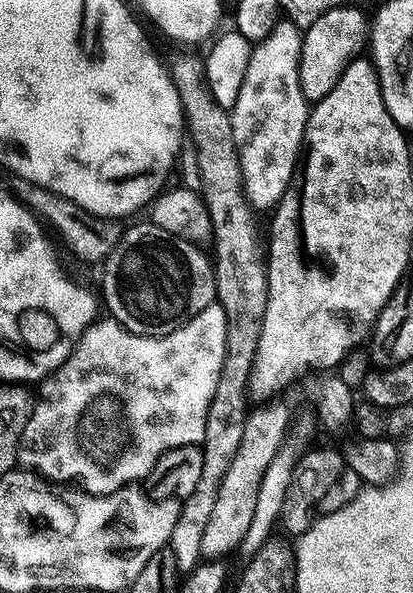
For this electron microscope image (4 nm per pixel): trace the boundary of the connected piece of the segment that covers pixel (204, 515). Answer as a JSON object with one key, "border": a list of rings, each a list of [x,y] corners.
{"border":[[[185,52],[171,62],[173,82],[177,85],[181,107],[185,113],[187,138],[197,149],[197,170],[201,173],[200,193],[205,199],[205,206],[213,220],[211,235],[211,261],[213,272],[217,275],[216,301],[221,303],[223,312],[227,316],[227,352],[223,360],[223,372],[219,372],[219,384],[215,384],[215,396],[211,396],[211,408],[207,408],[207,424],[205,435],[199,443],[203,452],[203,472],[199,475],[199,484],[195,484],[191,496],[181,502],[179,520],[175,520],[175,532],[171,532],[168,549],[175,556],[178,571],[188,572],[195,569],[202,561],[203,531],[215,508],[215,500],[219,500],[219,484],[223,484],[223,476],[227,476],[227,468],[231,468],[231,460],[235,460],[235,452],[239,448],[239,440],[243,440],[243,428],[247,417],[247,395],[249,393],[249,377],[251,364],[255,360],[255,352],[259,348],[259,332],[263,328],[263,316],[267,312],[267,288],[269,275],[266,263],[263,261],[263,242],[257,239],[257,222],[255,211],[245,199],[245,189],[239,168],[239,152],[235,144],[235,132],[231,132],[231,120],[226,107],[214,102],[209,95],[209,87],[205,85],[205,64],[193,52]]]}

